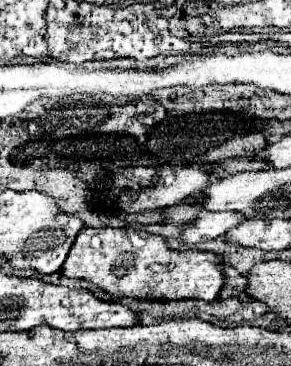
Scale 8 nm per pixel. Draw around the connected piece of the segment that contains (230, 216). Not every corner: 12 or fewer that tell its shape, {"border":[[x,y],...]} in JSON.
{"border":[[207,212],[185,224],[181,240],[189,244],[225,236],[245,216]]}

